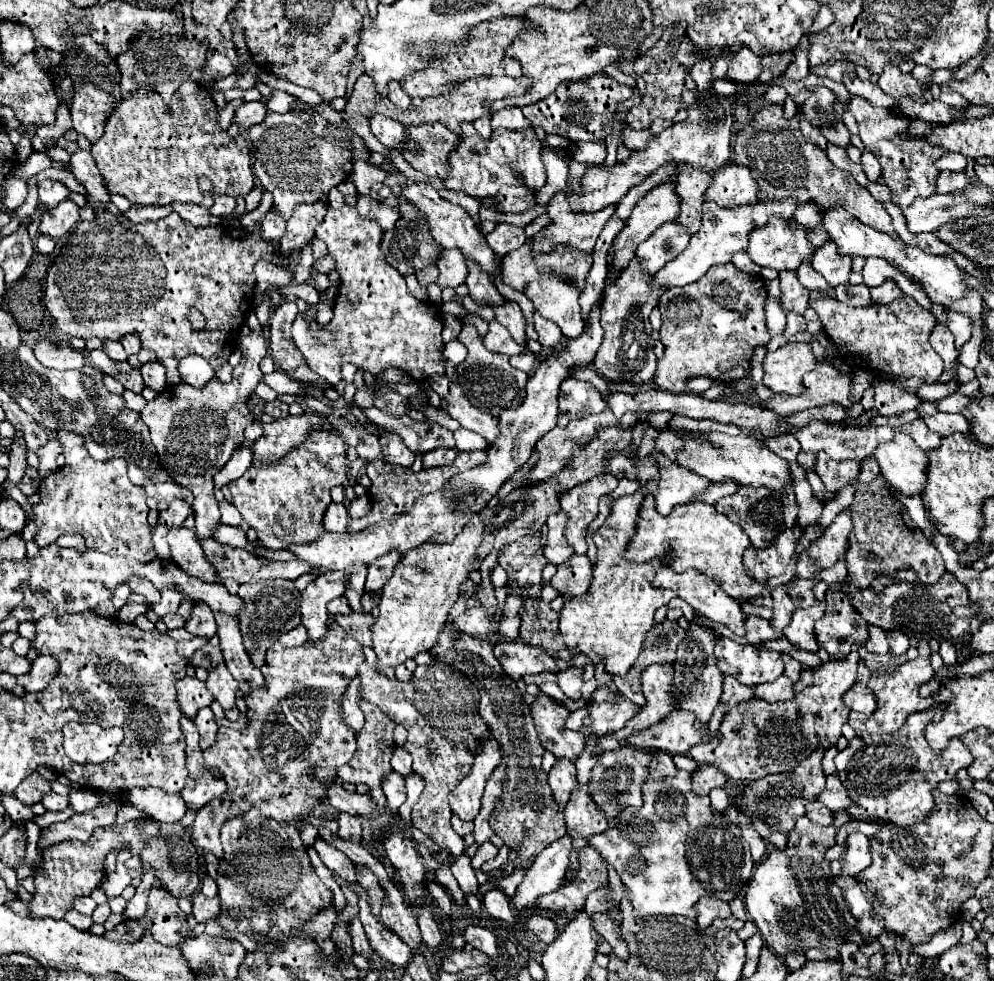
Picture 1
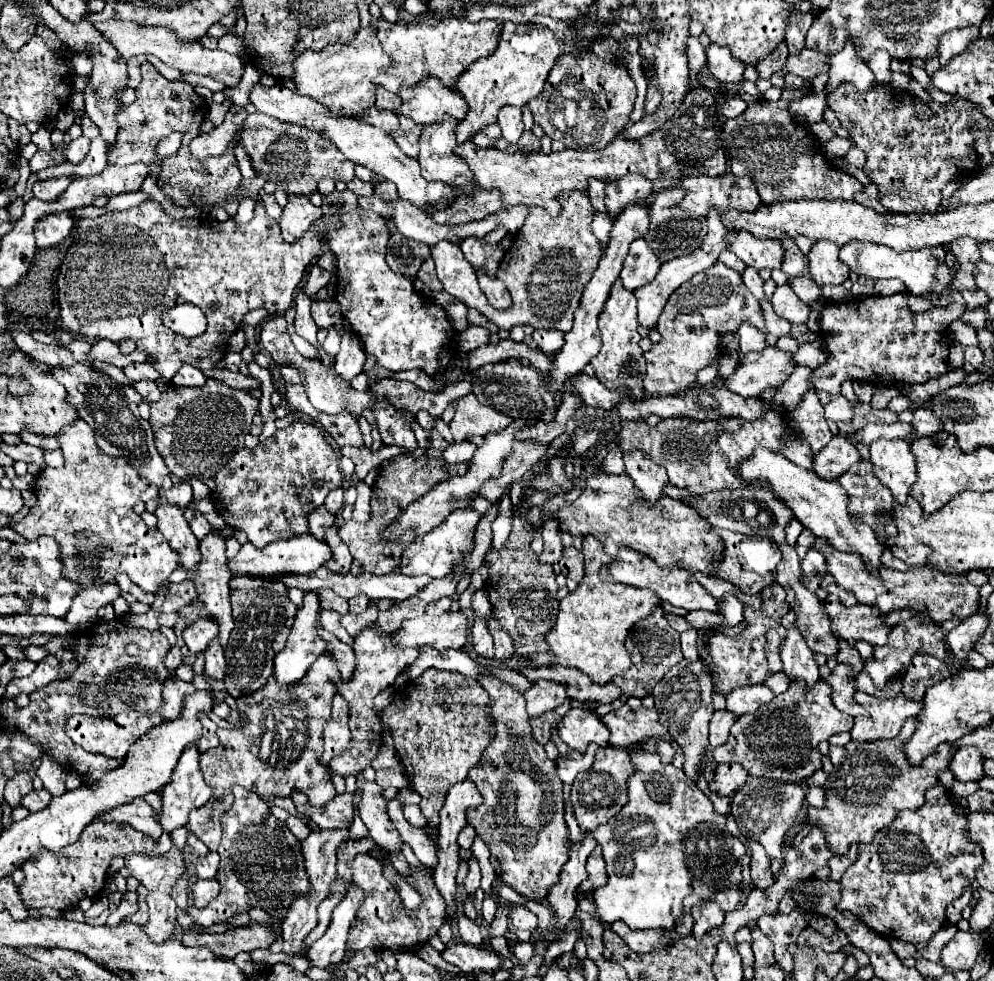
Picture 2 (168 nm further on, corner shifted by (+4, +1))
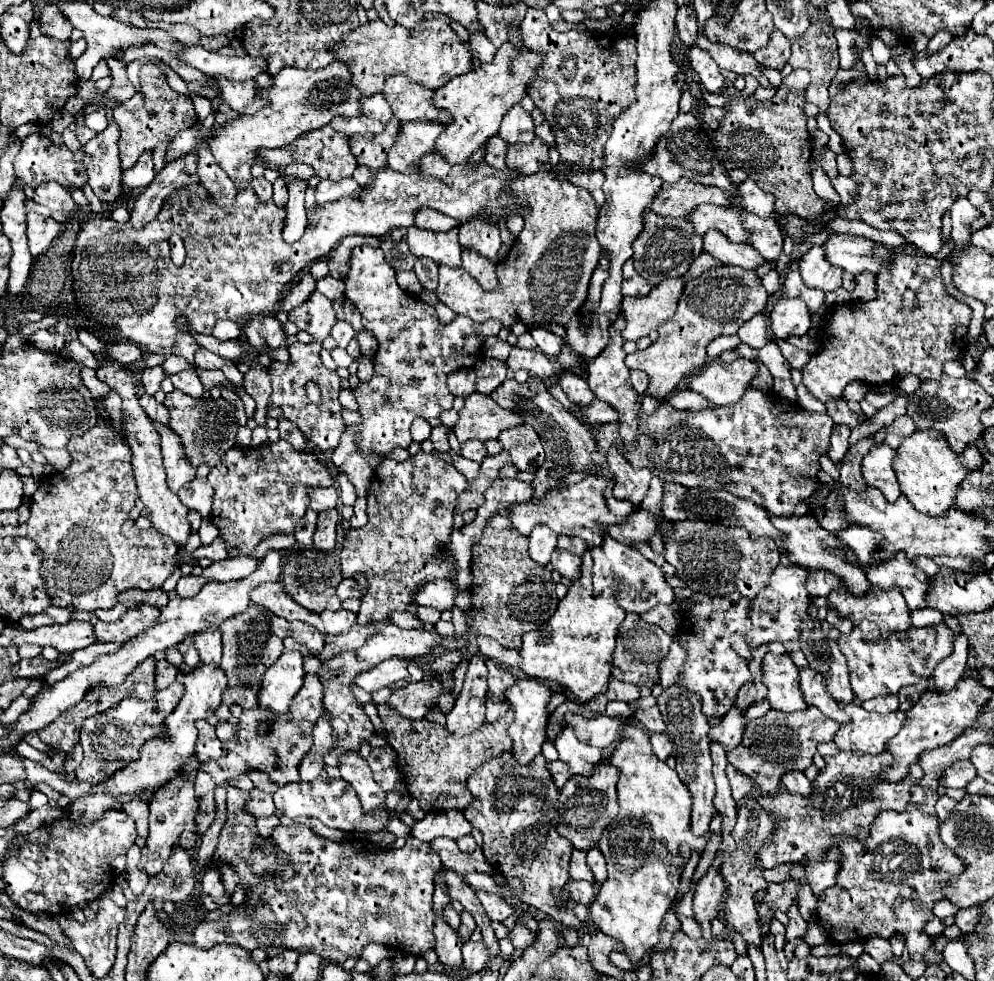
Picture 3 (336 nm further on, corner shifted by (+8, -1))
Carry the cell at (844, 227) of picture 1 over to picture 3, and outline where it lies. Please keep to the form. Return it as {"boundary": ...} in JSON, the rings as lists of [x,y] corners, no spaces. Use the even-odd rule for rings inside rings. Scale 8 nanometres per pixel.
{"boundary":[[[831,234],[829,240],[825,242],[825,256],[833,266],[843,268],[845,272],[859,276],[865,270],[877,274],[881,268],[889,268],[897,256],[915,256],[917,248],[913,244],[905,246],[893,246],[889,248],[887,258],[879,258],[873,240],[867,240],[863,236],[847,236],[847,234]]]}

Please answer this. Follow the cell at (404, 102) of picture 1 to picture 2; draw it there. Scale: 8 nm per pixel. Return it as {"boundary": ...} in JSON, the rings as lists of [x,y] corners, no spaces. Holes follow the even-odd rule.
{"boundary":[[[377,86],[377,102],[375,106],[379,110],[389,110],[389,112],[397,112],[397,108],[401,106],[401,98],[397,98],[397,94],[385,90],[383,86]]]}

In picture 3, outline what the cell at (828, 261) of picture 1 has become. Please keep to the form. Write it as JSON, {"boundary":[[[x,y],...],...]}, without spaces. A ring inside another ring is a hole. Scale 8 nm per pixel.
{"boundary":[[[811,246],[805,256],[799,260],[799,270],[803,276],[803,282],[811,288],[821,288],[825,292],[837,290],[841,286],[841,268],[829,264],[825,260],[825,248],[823,246]]]}

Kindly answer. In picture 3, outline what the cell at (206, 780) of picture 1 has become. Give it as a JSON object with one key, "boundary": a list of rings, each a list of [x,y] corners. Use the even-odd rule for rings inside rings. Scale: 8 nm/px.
{"boundary":[[[177,776],[163,784],[151,798],[149,802],[149,836],[147,836],[147,848],[153,854],[159,854],[161,860],[165,862],[171,854],[171,846],[177,844],[177,838],[183,830],[195,832],[195,812],[199,808],[199,802],[193,792],[193,782],[191,778]]]}

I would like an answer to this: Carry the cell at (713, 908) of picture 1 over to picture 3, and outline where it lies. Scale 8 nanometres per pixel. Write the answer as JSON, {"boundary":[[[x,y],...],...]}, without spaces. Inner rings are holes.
{"boundary":[[[679,916],[681,922],[681,930],[691,938],[691,940],[699,940],[701,938],[701,926],[697,924],[697,920],[687,918],[687,916]]]}

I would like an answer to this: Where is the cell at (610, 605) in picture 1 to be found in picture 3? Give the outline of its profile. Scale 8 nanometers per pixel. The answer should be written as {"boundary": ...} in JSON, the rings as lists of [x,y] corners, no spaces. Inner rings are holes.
{"boundary":[[[587,550],[583,554],[581,578],[573,582],[567,596],[559,602],[553,618],[545,626],[527,632],[523,636],[521,646],[521,670],[529,678],[541,678],[563,684],[583,702],[607,690],[607,682],[613,670],[611,654],[615,650],[615,636],[625,618],[625,610],[617,604],[617,592],[605,590],[599,596],[589,594],[591,566],[593,558]]]}

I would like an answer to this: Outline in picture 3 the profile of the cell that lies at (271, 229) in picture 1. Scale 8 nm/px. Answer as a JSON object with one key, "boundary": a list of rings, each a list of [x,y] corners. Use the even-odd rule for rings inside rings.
{"boundary":[[[253,178],[251,186],[259,196],[259,200],[271,200],[271,184],[265,178]]]}

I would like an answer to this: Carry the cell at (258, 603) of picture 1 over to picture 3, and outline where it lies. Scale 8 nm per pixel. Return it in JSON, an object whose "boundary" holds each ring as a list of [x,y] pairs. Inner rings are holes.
{"boundary":[[[249,604],[249,608],[221,624],[223,634],[223,658],[221,670],[227,676],[227,688],[223,692],[223,704],[239,704],[241,708],[257,706],[257,688],[261,688],[261,676],[265,676],[267,666],[263,664],[263,648],[271,636],[269,618],[265,608]]]}

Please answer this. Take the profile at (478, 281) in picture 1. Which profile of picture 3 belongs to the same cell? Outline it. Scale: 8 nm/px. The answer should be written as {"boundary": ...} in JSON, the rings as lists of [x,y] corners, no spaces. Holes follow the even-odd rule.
{"boundary":[[[483,218],[467,220],[459,228],[459,244],[461,248],[475,248],[477,254],[485,256],[493,264],[499,262],[499,248],[501,248],[499,228],[493,224],[487,224]]]}

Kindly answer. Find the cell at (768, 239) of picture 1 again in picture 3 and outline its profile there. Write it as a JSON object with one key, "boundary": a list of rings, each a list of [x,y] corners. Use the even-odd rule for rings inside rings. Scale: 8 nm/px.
{"boundary":[[[709,230],[703,236],[703,250],[713,254],[721,264],[741,266],[745,270],[755,270],[757,266],[763,266],[767,260],[749,244],[749,242],[729,242],[721,232]]]}

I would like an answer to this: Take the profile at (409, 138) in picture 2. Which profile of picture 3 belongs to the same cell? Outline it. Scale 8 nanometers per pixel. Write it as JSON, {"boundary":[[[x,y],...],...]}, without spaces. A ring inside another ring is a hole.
{"boundary":[[[391,118],[380,134],[355,134],[351,136],[351,152],[358,164],[365,164],[371,169],[379,169],[386,165],[386,156],[391,146],[397,142],[401,122]]]}

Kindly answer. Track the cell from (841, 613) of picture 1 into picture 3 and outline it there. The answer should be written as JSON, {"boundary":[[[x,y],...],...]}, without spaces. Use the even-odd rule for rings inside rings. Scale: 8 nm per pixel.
{"boundary":[[[893,586],[889,590],[871,588],[875,596],[855,598],[845,592],[845,588],[837,588],[827,596],[827,608],[835,610],[841,618],[851,620],[853,626],[869,620],[877,624],[881,636],[891,636],[891,632],[903,632],[911,628],[909,608],[901,596],[901,592]]]}

